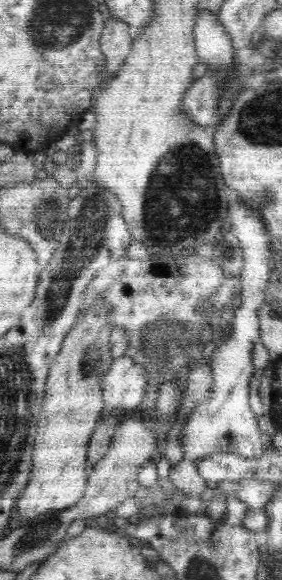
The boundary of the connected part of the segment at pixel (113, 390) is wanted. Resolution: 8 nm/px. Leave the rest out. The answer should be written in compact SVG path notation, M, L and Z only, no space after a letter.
M130 356L116 358L102 377L105 413L136 409L146 390L146 368L134 363Z

